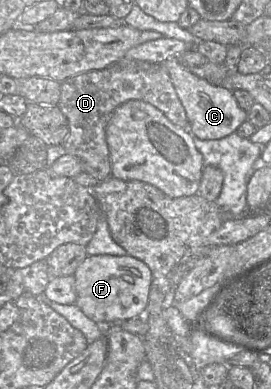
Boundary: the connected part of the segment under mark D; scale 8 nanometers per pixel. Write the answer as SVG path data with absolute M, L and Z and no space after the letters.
M156 64L150 69L128 69L113 65L70 77L61 83L57 106L68 121L68 135L61 145L66 154L79 159L82 172L95 178L98 183L111 176L106 126L114 110L130 100L151 104L175 126L188 128L186 112L163 64Z

